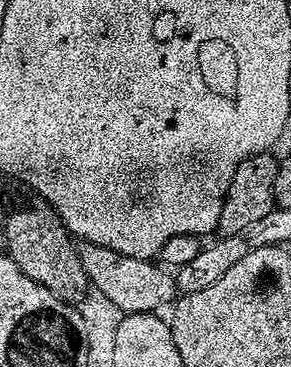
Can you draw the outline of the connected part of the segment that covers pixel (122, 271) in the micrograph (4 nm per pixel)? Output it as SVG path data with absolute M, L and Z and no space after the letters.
M82 241L78 247L79 259L90 285L106 295L124 313L154 313L167 305L170 307L176 299L177 286L170 276L172 273L166 267L150 259L119 255L112 249L92 242Z

